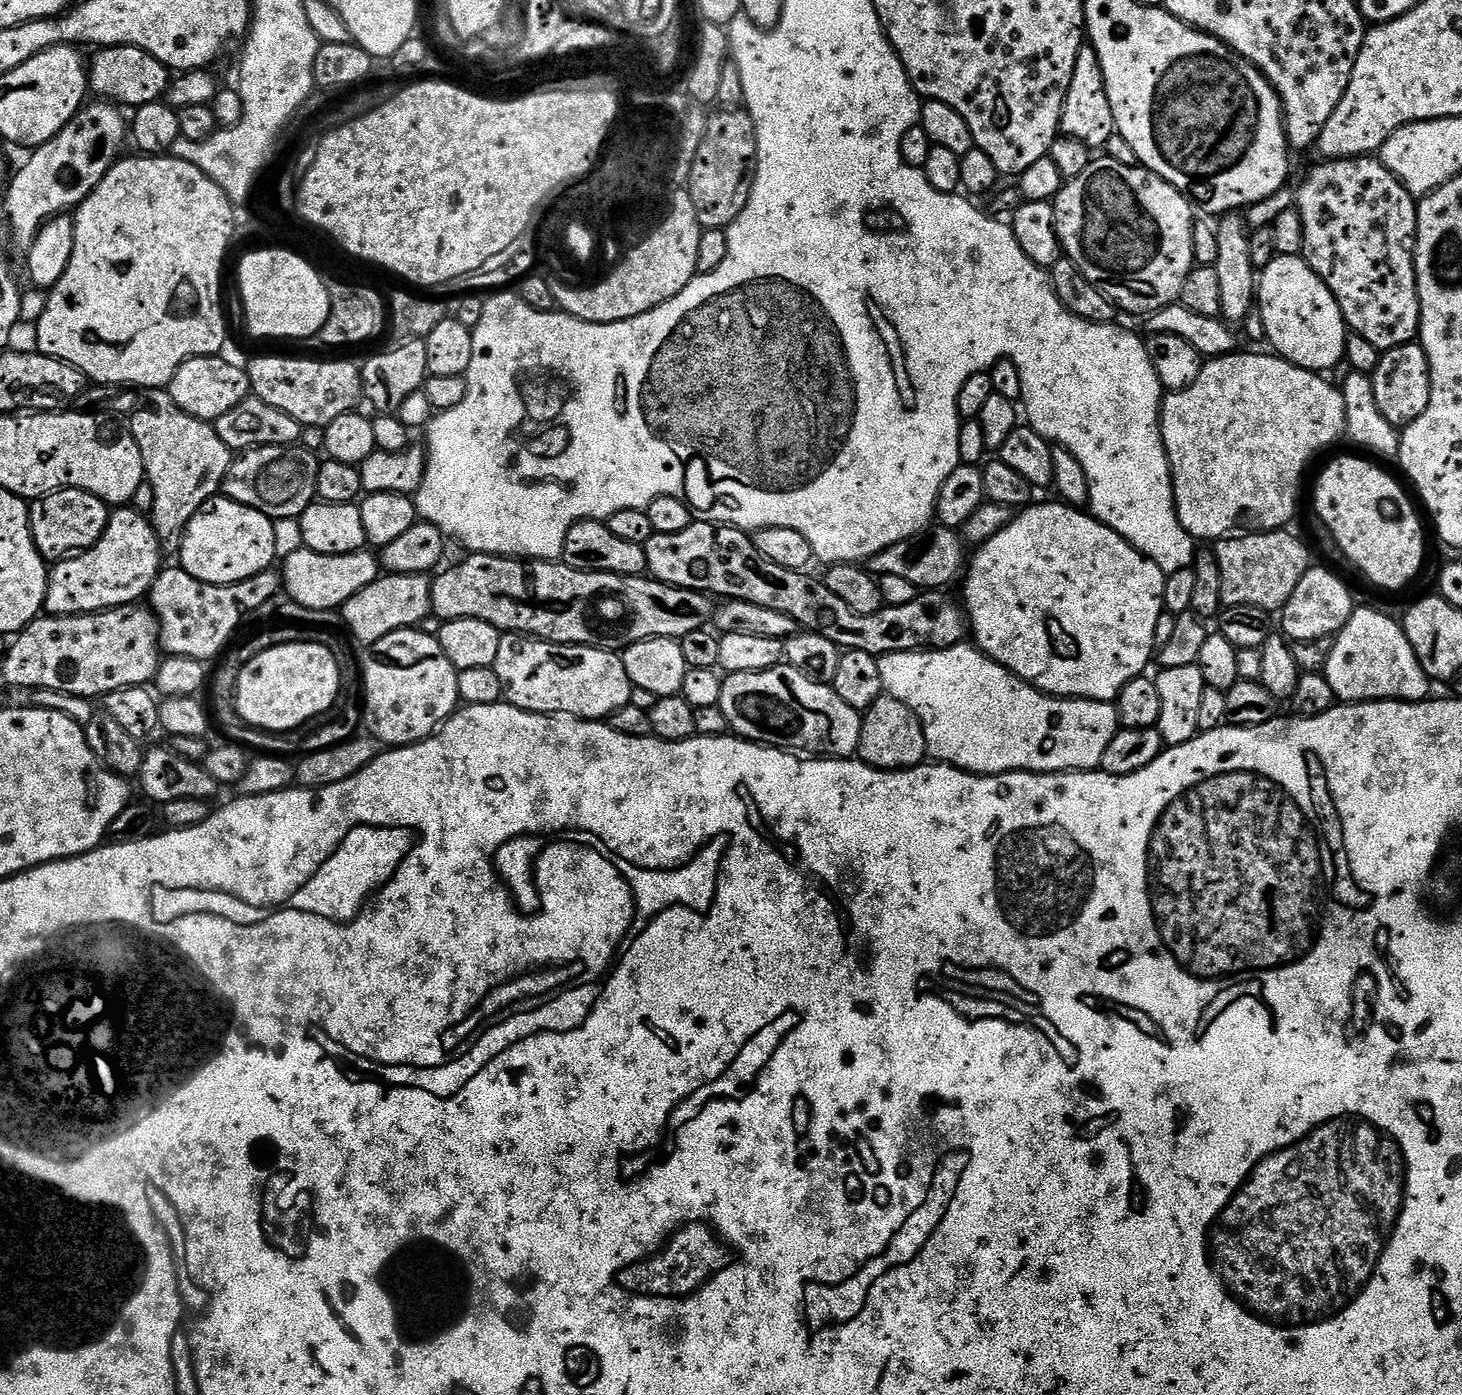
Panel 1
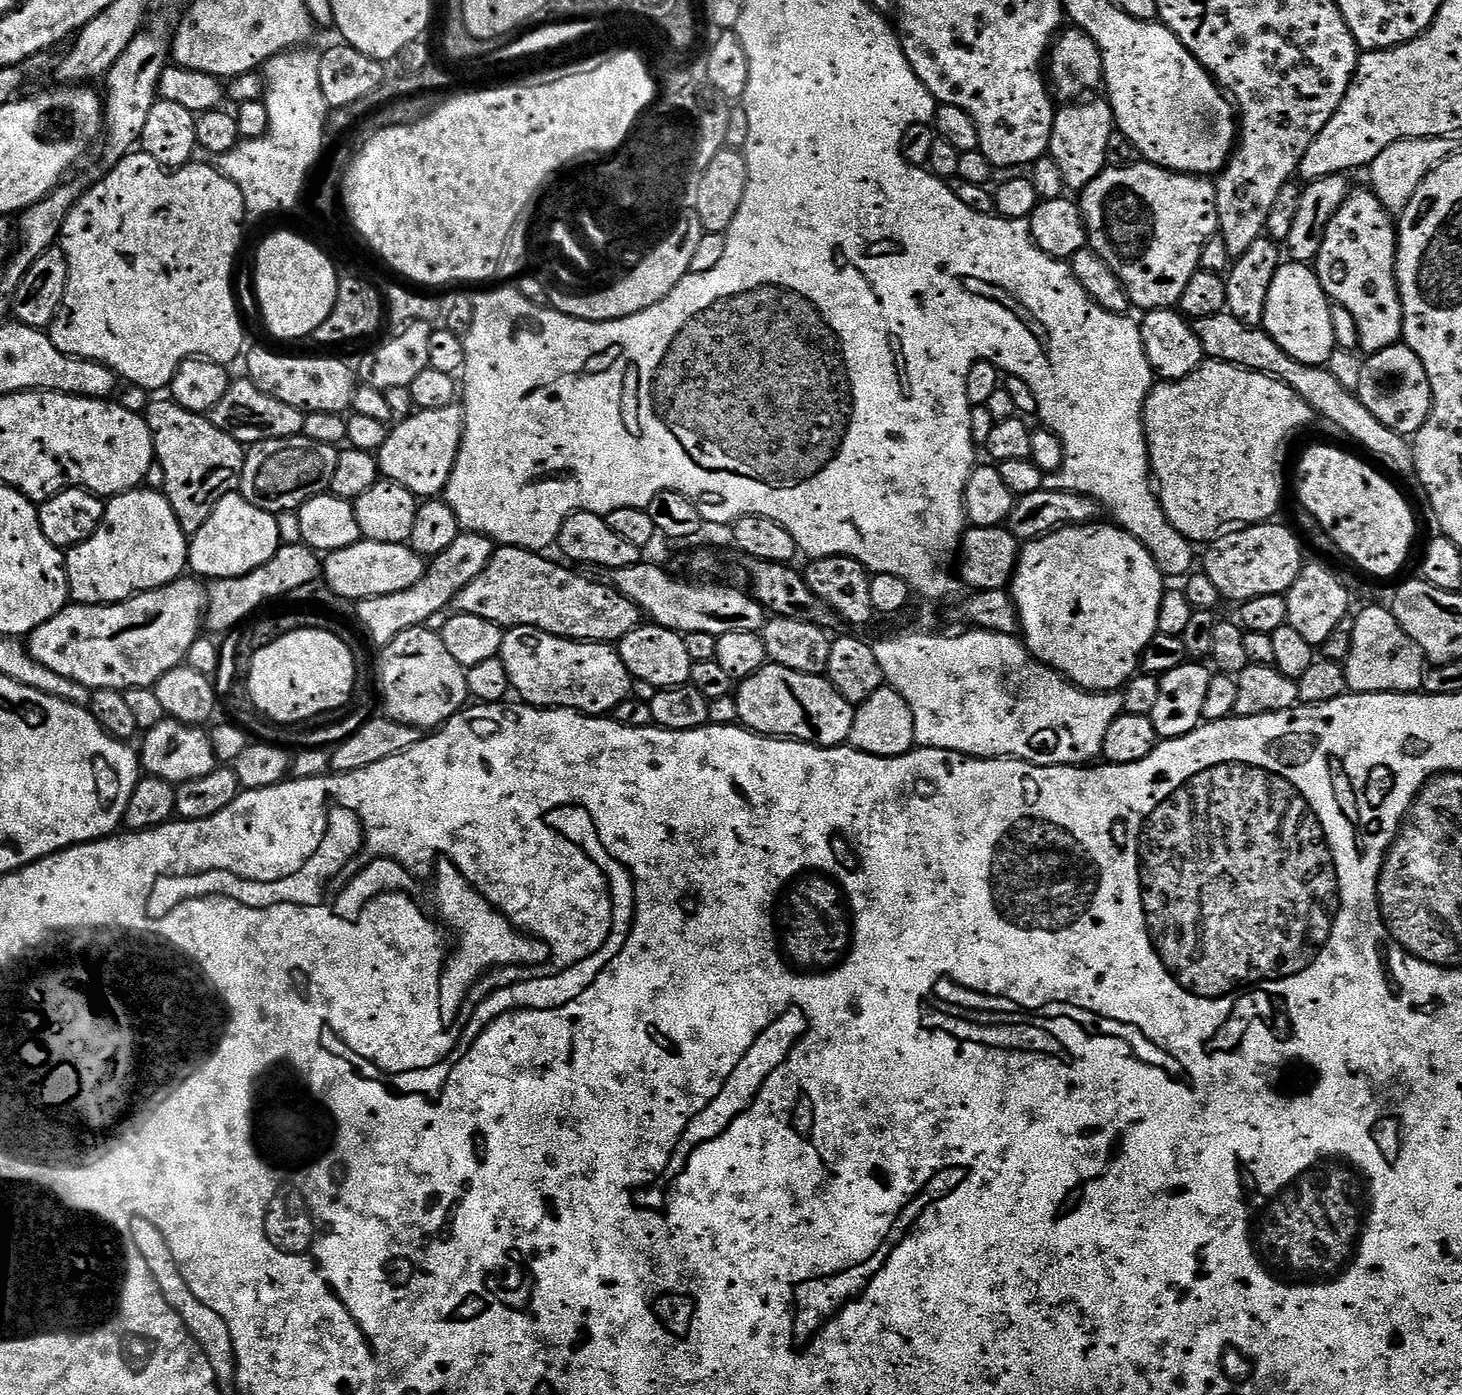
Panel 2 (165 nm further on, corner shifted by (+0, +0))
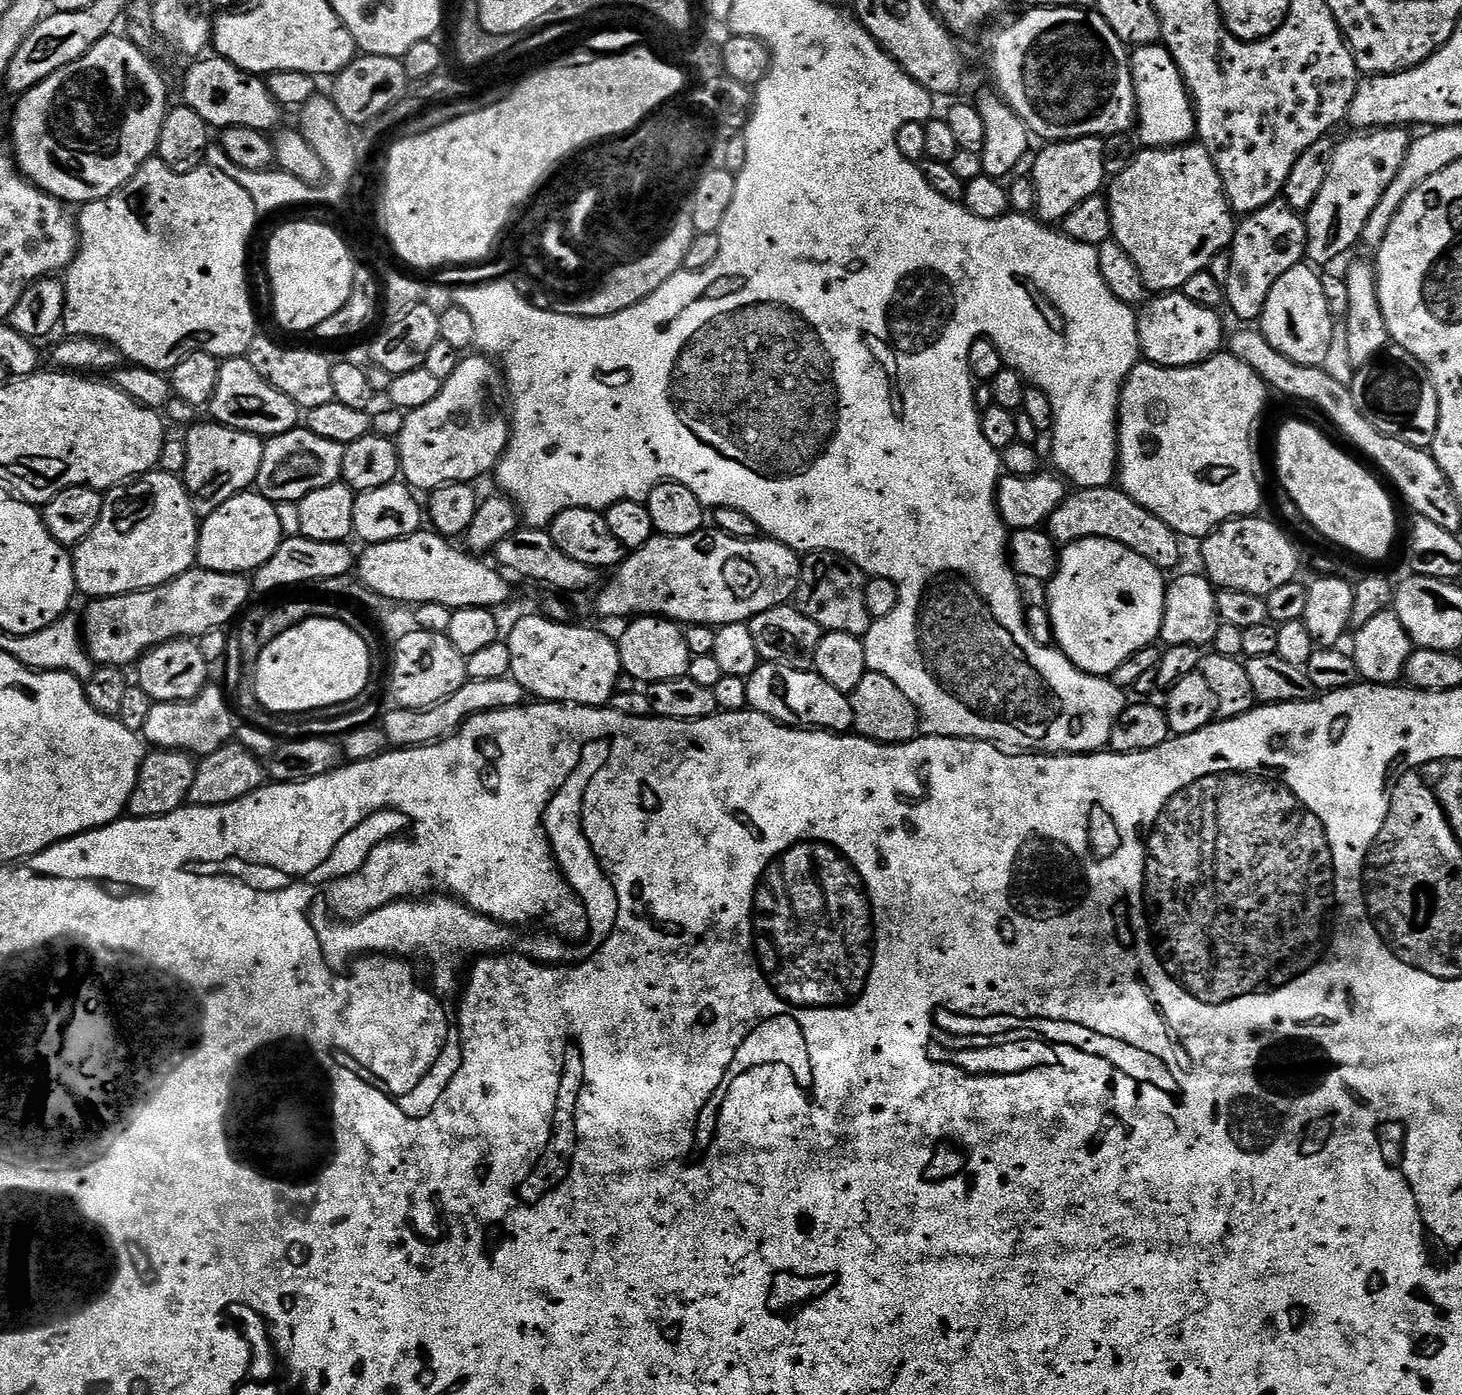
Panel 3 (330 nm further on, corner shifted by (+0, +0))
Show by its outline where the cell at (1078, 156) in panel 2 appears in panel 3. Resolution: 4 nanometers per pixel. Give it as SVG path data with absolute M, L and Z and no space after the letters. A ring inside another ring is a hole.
M1087 136L1077 140L1048 142L1036 156L1036 165L1030 169L1034 186L1038 190L1035 215L1049 226L1059 225L1086 198L1097 195L1105 187L1104 140Z

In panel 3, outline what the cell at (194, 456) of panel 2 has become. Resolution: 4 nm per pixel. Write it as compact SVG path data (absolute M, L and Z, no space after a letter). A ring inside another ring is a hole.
M202 423L192 424L187 429L188 436L183 437L186 470L182 479L193 501L201 509L204 507L204 510L211 510L222 506L222 502L234 498L240 492L249 491L255 485L258 470L262 467L265 441L254 434L227 428L225 424Z

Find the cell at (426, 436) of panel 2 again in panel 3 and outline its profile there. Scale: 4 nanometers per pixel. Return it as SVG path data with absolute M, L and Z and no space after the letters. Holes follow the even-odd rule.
M468 354L463 357L449 380L443 381L438 398L426 406L407 413L404 417L402 434L398 437L400 449L400 471L403 479L413 489L421 488L424 494L431 494L436 488L447 484L472 484L479 476L493 471L499 464L504 451L508 449L510 420L506 415L506 397L509 395L501 365L495 359L483 354Z

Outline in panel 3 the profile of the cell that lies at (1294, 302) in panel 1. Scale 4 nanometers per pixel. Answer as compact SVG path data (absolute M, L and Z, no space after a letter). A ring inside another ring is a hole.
M1304 262L1286 270L1286 274L1282 274L1278 282L1274 282L1274 290L1270 290L1270 298L1266 298L1264 312L1258 321L1264 337L1270 342L1270 346L1274 346L1274 350L1306 366L1323 365L1330 349L1333 323L1334 319L1328 309L1321 282L1321 273Z

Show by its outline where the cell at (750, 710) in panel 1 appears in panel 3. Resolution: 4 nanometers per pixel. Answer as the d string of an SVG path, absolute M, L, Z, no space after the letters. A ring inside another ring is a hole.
M764 662L754 670L752 676L747 677L747 682L748 708L777 720L779 724L787 724L790 728L801 730L823 730L837 734L848 734L853 731L854 710L851 699L842 690L834 690L834 686L830 686L830 682L826 682L826 678L819 676L815 670L801 670Z

